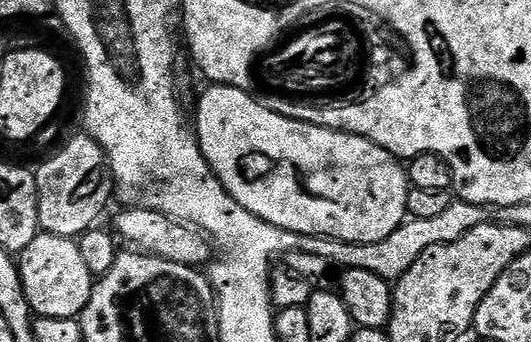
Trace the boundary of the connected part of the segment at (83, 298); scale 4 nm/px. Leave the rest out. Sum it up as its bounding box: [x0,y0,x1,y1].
[18,231,94,318]

